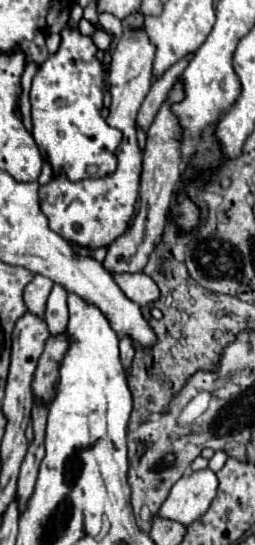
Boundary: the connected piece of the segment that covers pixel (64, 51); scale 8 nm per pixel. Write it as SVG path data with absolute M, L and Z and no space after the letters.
M66 27L60 33L62 41L56 53L52 53L38 69L38 73L32 79L30 89L30 105L32 105L32 137L40 149L40 155L46 163L52 165L54 177L64 173L70 181L82 181L82 179L100 179L106 175L112 175L116 171L116 149L122 141L122 133L118 129L112 129L104 117L104 91L110 89L108 73L102 67L102 61L96 57L98 47L94 45L92 37L82 35L78 27Z

